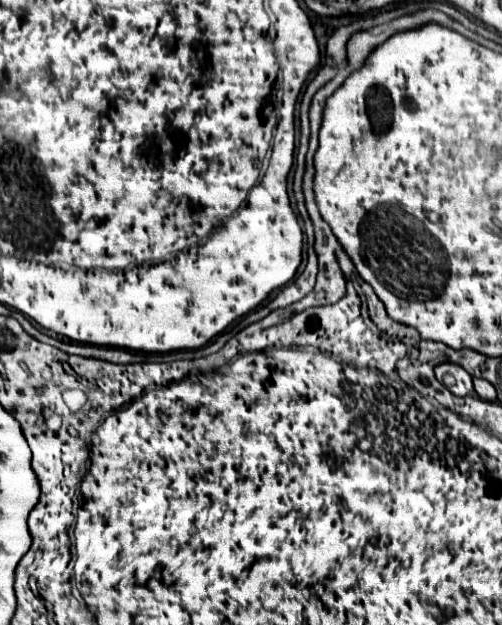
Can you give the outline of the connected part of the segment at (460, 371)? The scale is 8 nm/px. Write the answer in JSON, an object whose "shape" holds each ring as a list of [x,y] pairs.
{"shape":[[[444,362],[444,364],[438,364],[438,366],[434,368],[434,372],[436,372],[436,378],[438,378],[454,396],[474,394],[472,376],[470,376],[464,368],[458,368],[458,364]]]}

